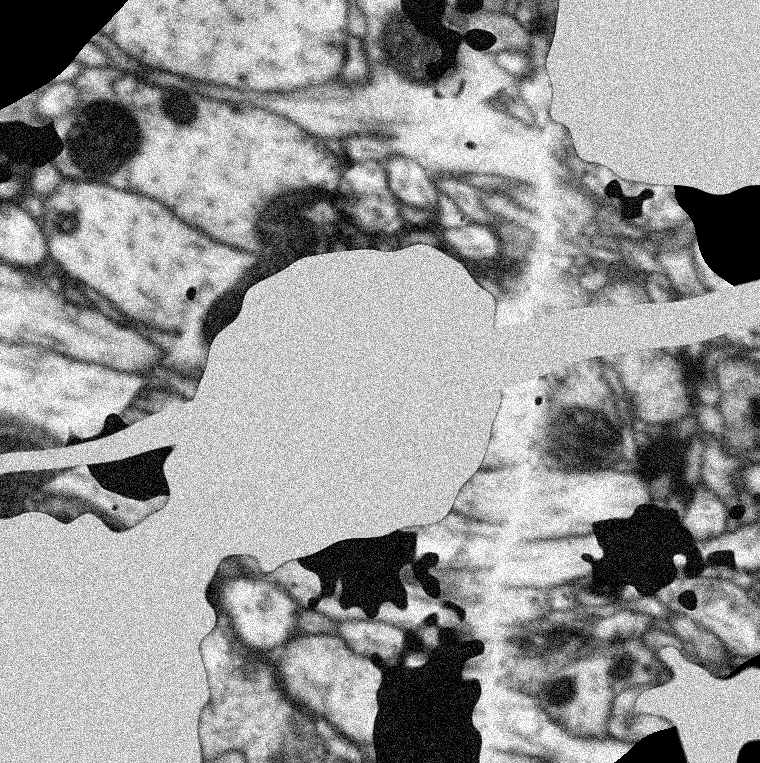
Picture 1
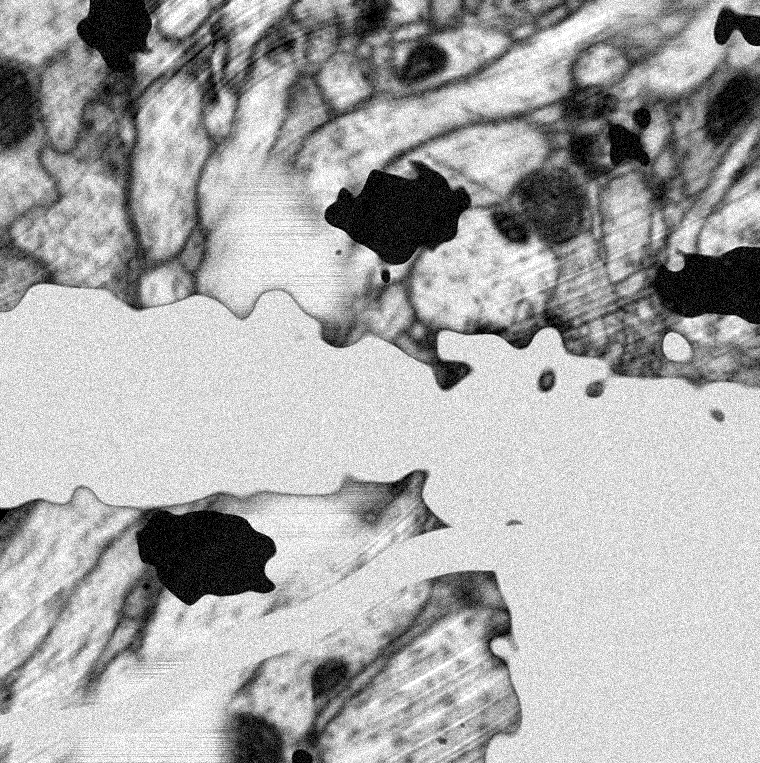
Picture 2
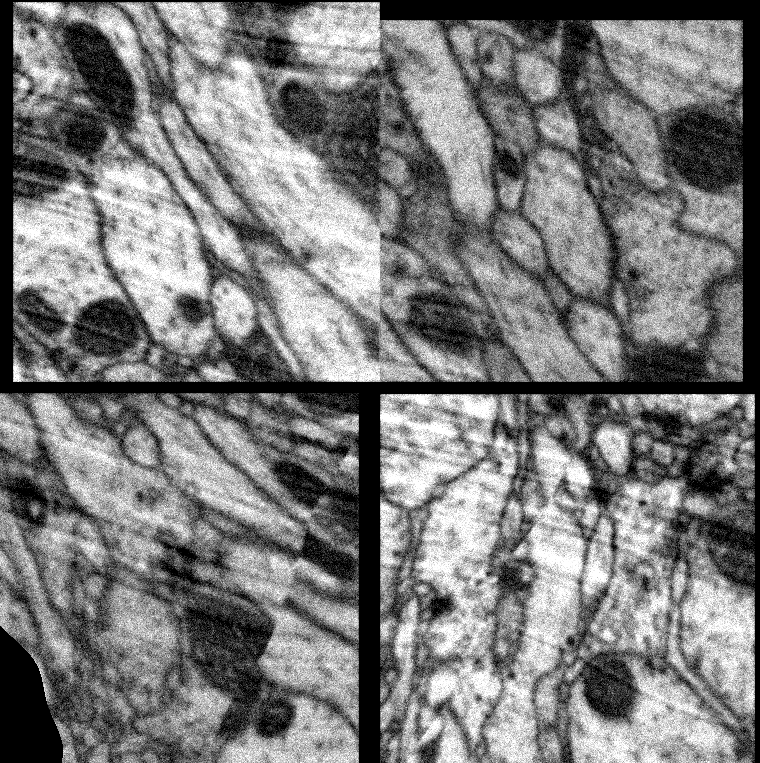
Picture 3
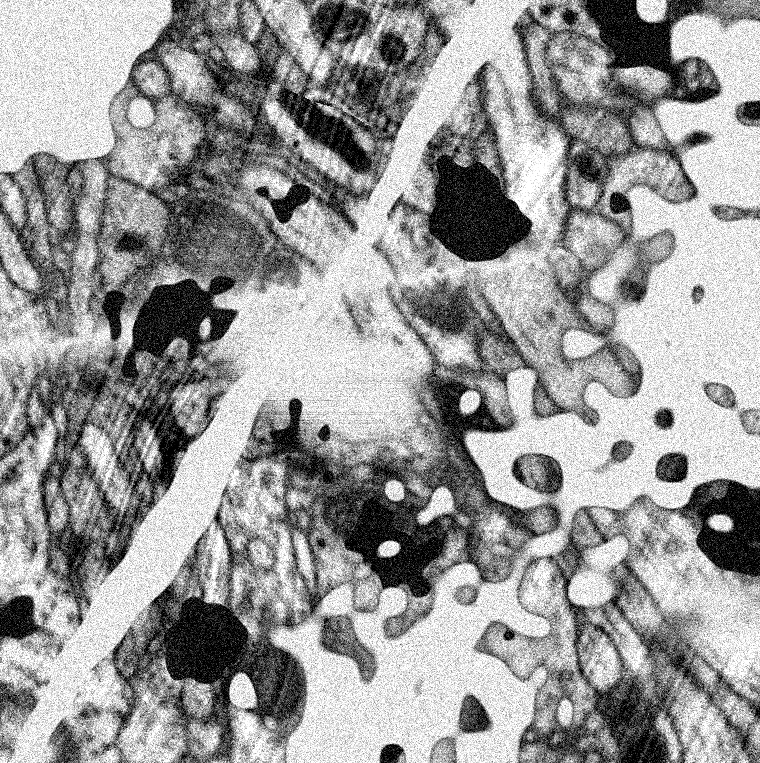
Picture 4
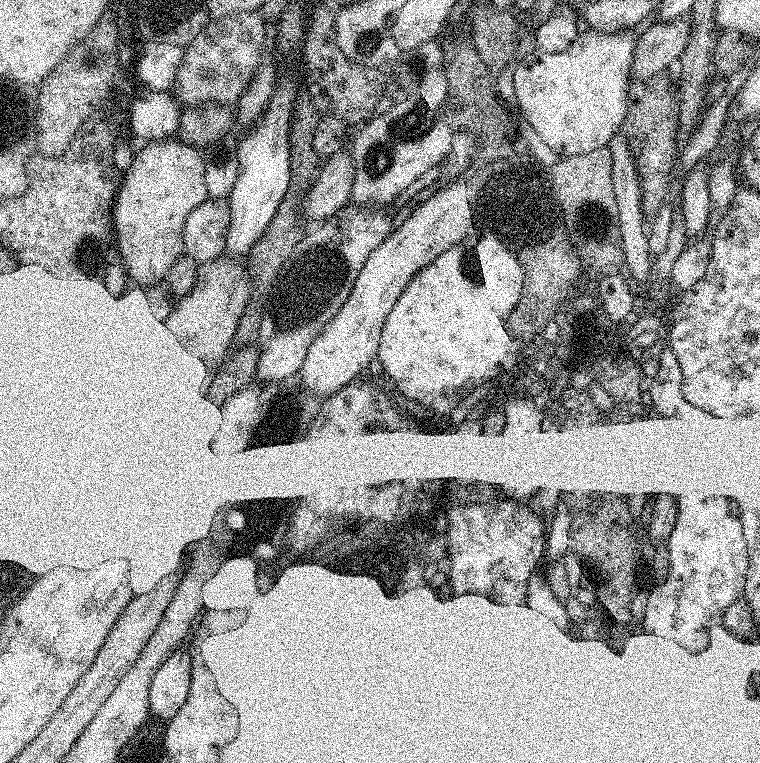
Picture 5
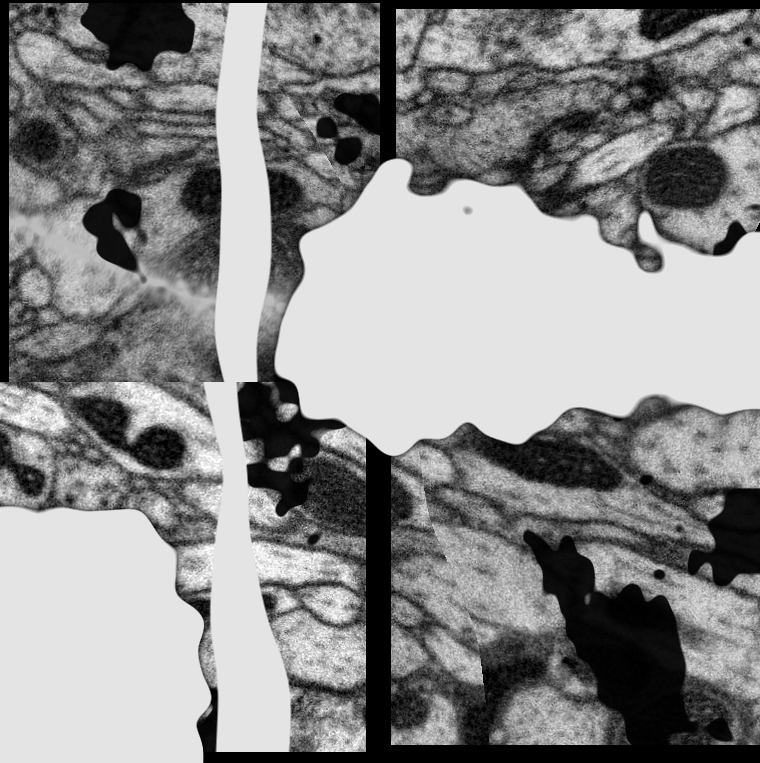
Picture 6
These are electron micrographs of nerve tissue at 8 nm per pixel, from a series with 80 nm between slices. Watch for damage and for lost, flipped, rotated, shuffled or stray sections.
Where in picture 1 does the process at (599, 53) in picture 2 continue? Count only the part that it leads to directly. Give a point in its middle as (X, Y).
(705, 518)

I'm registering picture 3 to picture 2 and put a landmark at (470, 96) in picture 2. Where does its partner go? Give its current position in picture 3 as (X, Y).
(251, 500)

